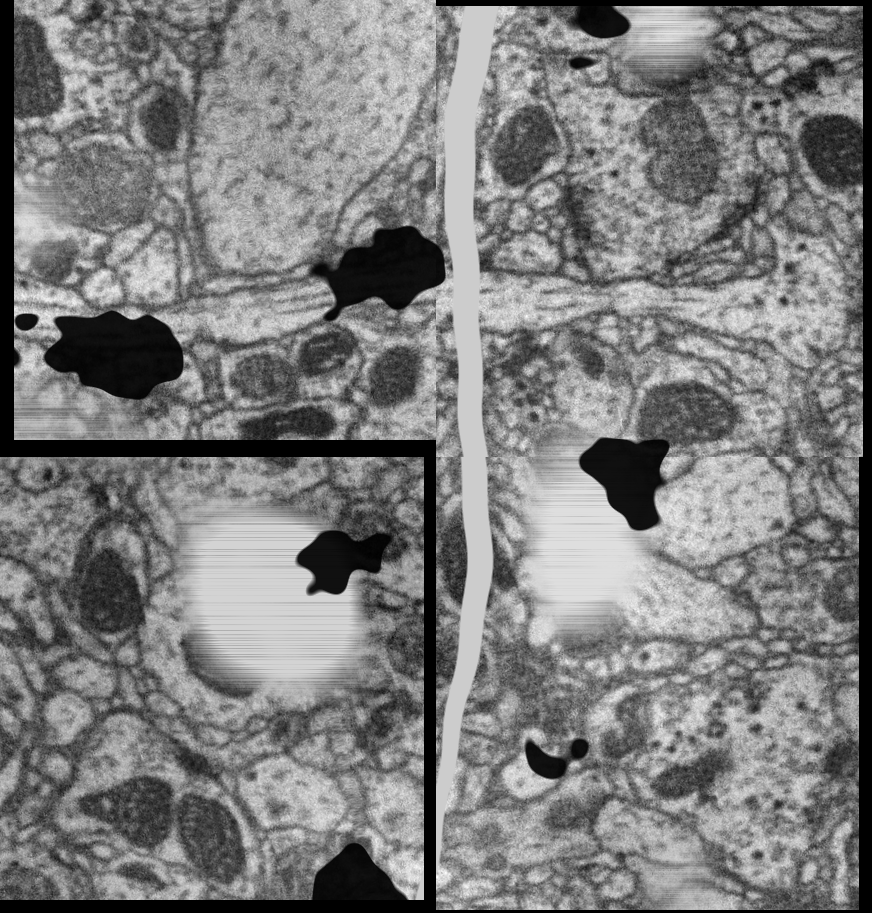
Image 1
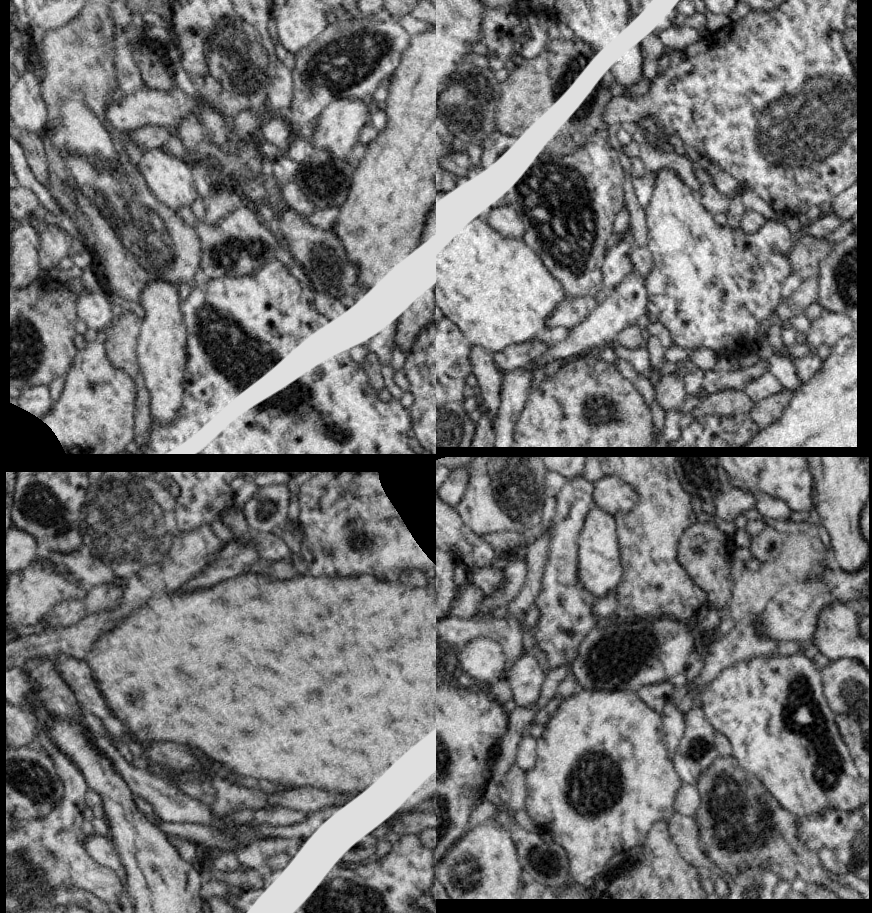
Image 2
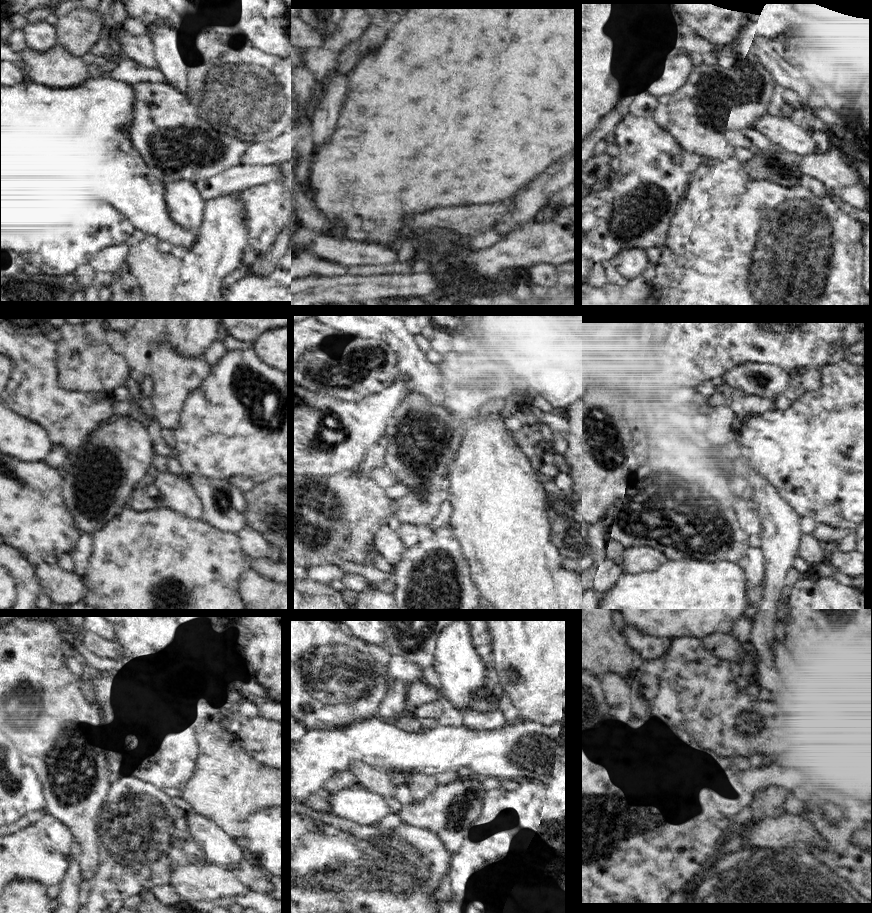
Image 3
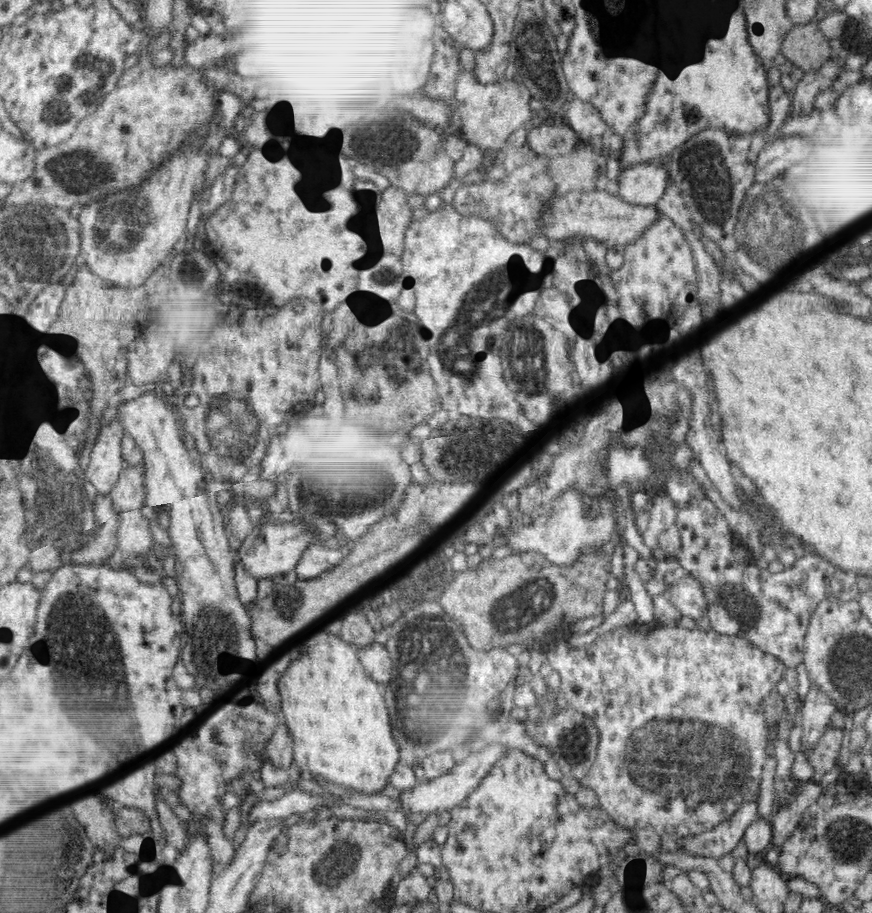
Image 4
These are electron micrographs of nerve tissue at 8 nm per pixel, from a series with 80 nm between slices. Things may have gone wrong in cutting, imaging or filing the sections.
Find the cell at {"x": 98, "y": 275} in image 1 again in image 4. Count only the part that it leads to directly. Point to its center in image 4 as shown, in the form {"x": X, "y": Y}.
{"x": 641, "y": 185}

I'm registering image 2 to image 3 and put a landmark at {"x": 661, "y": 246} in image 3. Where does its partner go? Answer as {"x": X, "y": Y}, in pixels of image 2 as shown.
{"x": 755, "y": 5}

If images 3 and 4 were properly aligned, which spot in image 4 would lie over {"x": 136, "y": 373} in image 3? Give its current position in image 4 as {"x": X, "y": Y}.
{"x": 492, "y": 165}

